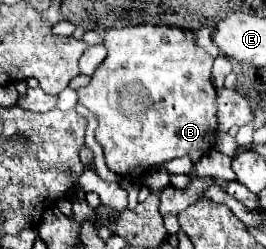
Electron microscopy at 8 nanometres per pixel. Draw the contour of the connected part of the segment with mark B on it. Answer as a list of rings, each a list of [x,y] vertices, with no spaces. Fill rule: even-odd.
[[[140,24],[132,28],[108,28],[104,32],[108,56],[90,76],[90,84],[78,88],[78,102],[98,118],[96,140],[100,142],[106,166],[118,176],[144,176],[152,166],[166,164],[180,156],[200,160],[216,138],[216,90],[210,82],[214,58],[196,48],[194,36],[188,30],[174,26]]]

